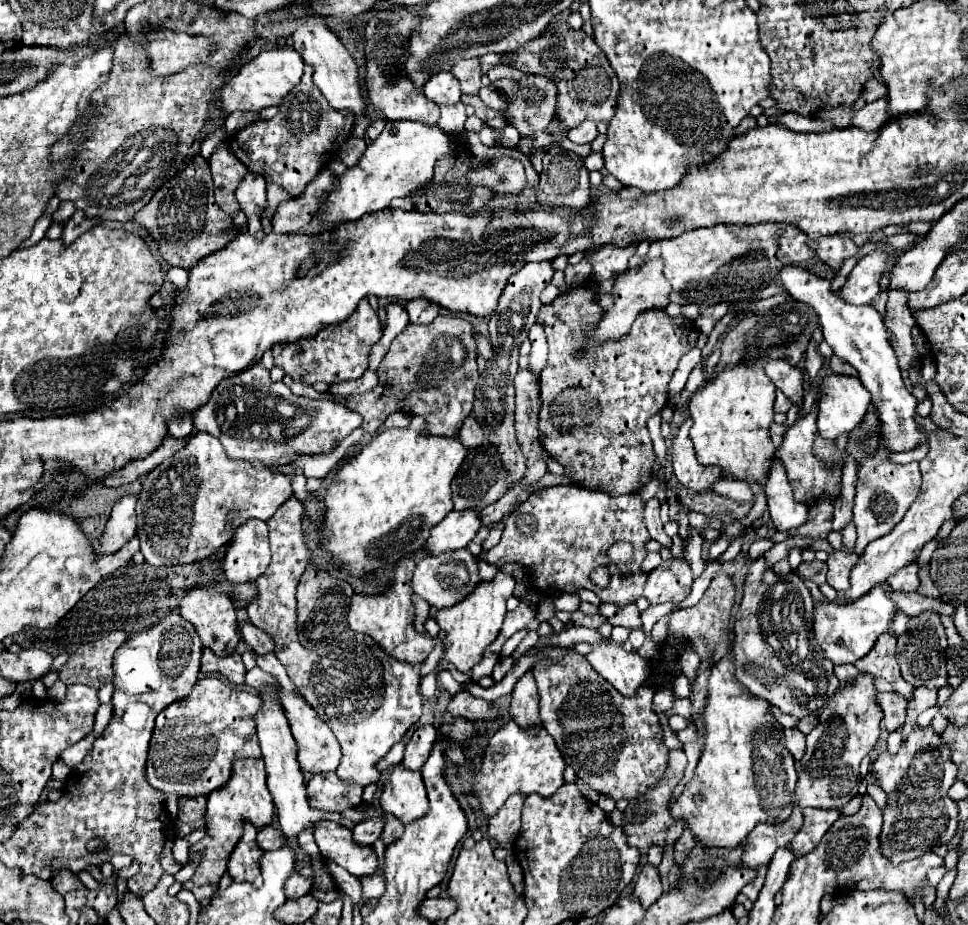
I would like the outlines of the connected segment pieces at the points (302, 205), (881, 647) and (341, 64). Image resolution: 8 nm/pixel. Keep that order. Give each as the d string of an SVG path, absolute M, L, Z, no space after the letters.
M322 169L322 173L318 173L318 177L306 187L306 191L300 197L280 203L272 217L272 231L288 235L304 231L318 211L320 197L326 189L334 187L334 181L336 177L330 173L330 169Z
M882 633L874 643L874 649L862 657L856 667L874 677L884 677L892 685L894 693L902 695L906 701L914 699L914 687L902 679L896 663L896 637L892 633Z
M304 17L298 19L298 31L294 33L294 49L302 55L306 65L314 67L314 83L326 97L328 105L336 111L352 111L354 115L366 113L366 101L360 91L358 83L358 65L354 63L352 55L340 43L336 33L326 29L324 21L318 17Z

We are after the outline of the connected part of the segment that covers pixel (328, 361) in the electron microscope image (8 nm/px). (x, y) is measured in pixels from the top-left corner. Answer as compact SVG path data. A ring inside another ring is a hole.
M362 299L358 309L346 321L322 327L314 337L302 337L294 343L276 343L272 347L274 363L280 365L294 381L302 381L308 385L314 385L318 381L332 385L348 379L358 379L368 369L368 353L380 339L380 335L382 327L378 311L370 307L368 299Z

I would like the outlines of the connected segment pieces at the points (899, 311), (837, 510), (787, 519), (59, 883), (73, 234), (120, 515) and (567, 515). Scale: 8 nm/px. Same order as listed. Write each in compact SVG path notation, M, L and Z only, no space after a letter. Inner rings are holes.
M892 291L886 303L886 319L890 331L890 343L896 351L898 363L902 371L910 369L910 363L914 359L914 341L912 341L912 327L916 325L914 317L906 309L906 293Z
M848 457L842 469L842 483L840 495L834 499L834 521L832 531L842 531L852 521L852 507L854 507L854 481L856 481L856 461Z
M782 461L772 463L764 489L768 497L768 511L778 531L790 531L808 521L808 505L794 499Z
M58 873L58 877L54 877L54 881L50 881L54 885L54 889L60 893L60 895L66 895L70 891L76 891L76 889L86 889L82 885L82 881L78 881L76 875L72 873Z
M74 213L72 217L70 217L70 221L66 223L66 227L64 227L64 231L62 231L62 243L68 247L68 245L72 245L84 231L90 231L94 225L98 225L100 221L98 219L86 219L84 217L84 213Z
M126 495L116 501L110 519L104 527L100 547L96 549L98 555L110 555L116 553L120 547L124 547L134 535L136 535L136 495Z
M556 485L556 487L548 487L542 489L538 493L532 493L514 513L510 513L506 517L506 529L502 533L500 543L490 549L490 551L482 551L478 559L486 561L486 563L494 563L494 565L504 565L504 563L520 563L528 569L530 577L534 583L530 583L538 593L546 595L546 597L554 597L558 593L574 593L576 589L590 589L594 591L604 603L618 603L620 607L634 603L640 595L642 589L646 585L646 575L642 575L640 571L636 571L636 583L628 583L626 577L620 571L612 571L612 581L606 589L596 587L590 581L590 573L596 567L602 565L612 565L612 561L608 559L608 549L618 543L618 541L628 541L632 543L632 547L636 549L636 563L642 563L646 549L644 549L644 541L650 539L644 523L642 523L642 511L644 511L644 501L642 497L636 495L622 495L622 497L610 497L608 493L602 491L586 491L582 487L576 485Z

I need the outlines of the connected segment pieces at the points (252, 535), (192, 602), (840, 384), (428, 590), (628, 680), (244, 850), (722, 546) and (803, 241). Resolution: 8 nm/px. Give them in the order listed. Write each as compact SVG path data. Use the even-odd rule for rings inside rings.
M248 521L242 529L234 531L224 559L226 581L250 583L256 581L270 563L268 527L264 521Z
M218 583L210 585L198 585L186 591L182 603L180 603L180 615L190 621L200 635L202 647L210 649L218 657L228 657L238 647L238 635L236 635L236 613L234 603L228 599L228 595L222 591Z
M828 375L818 387L818 433L826 439L836 439L838 435L852 431L870 407L870 391L856 377L848 375Z
M458 549L454 553L442 553L438 557L424 557L422 561L418 561L412 577L414 593L436 609L448 609L464 601L478 587L478 583L480 583L478 565L466 549Z
M600 643L586 655L588 663L624 697L634 697L636 691L650 679L650 663L638 653L624 651L618 643Z
M246 823L244 835L228 859L228 875L238 883L246 881L254 887L260 887L262 885L260 859L262 859L262 849L258 849L256 843L256 829L254 825Z
M718 537L712 545L710 545L710 551L708 551L708 561L712 563L712 561L716 561L724 551L728 548L728 539L726 537Z
M786 225L786 229L782 229L778 243L780 243L780 247L778 247L776 257L780 259L782 265L800 265L816 255L808 247L808 237L798 233L798 229L794 229L794 225Z

